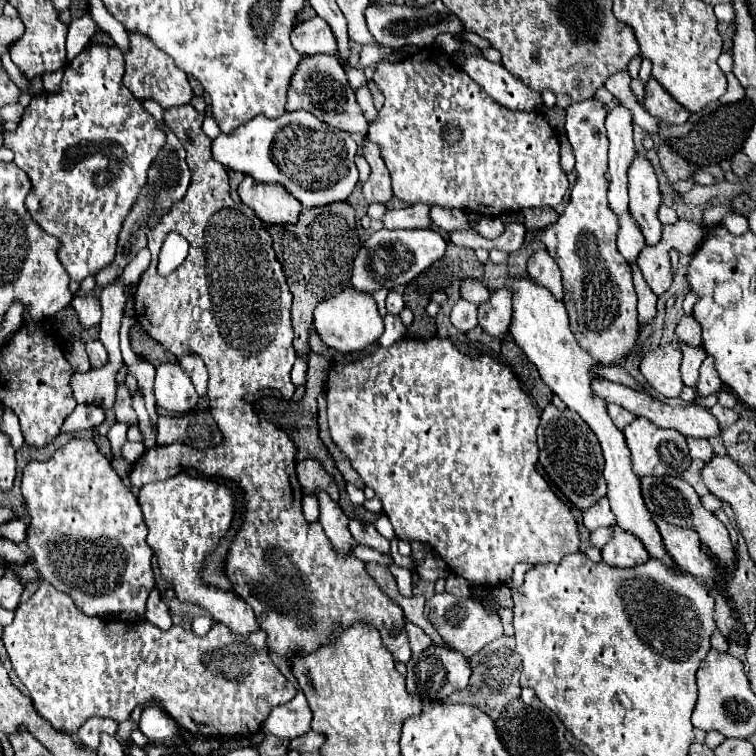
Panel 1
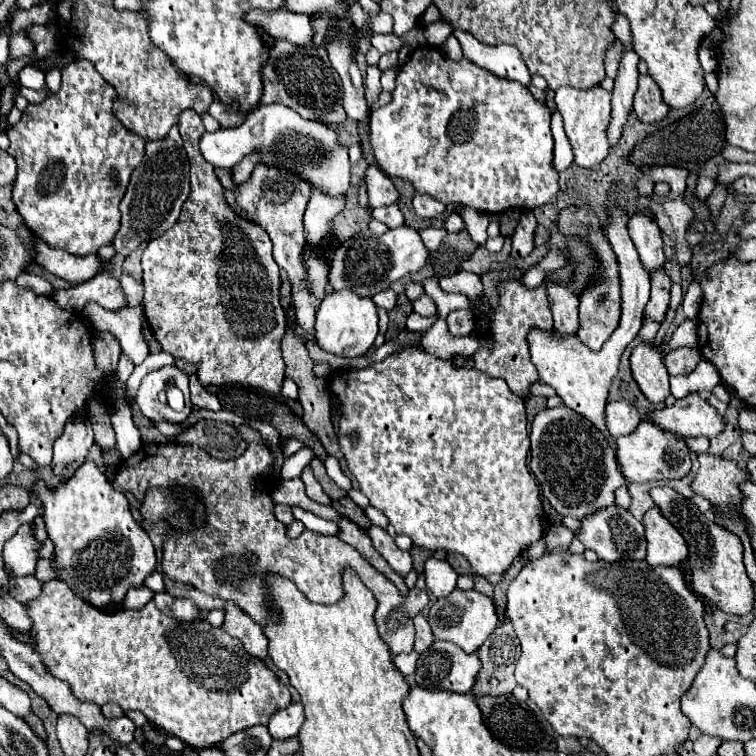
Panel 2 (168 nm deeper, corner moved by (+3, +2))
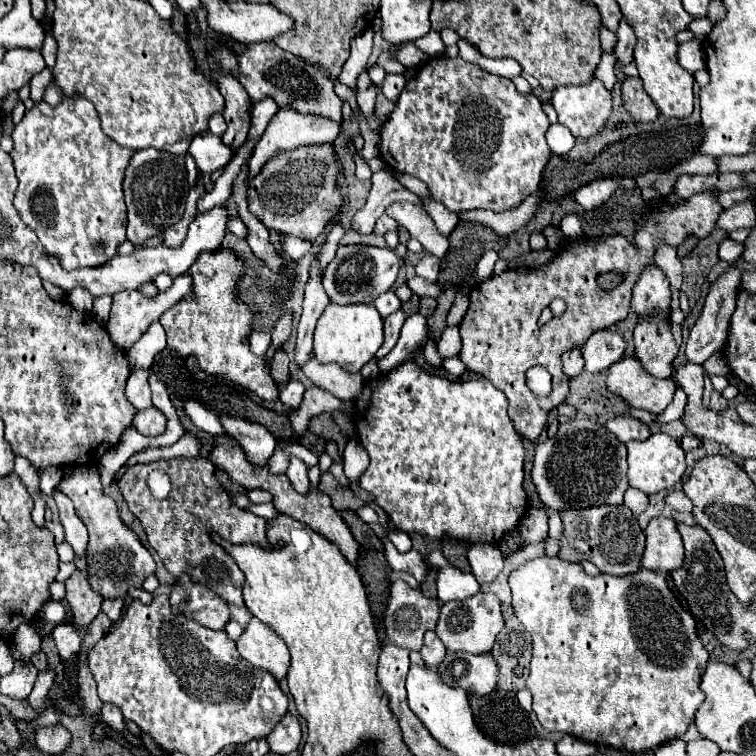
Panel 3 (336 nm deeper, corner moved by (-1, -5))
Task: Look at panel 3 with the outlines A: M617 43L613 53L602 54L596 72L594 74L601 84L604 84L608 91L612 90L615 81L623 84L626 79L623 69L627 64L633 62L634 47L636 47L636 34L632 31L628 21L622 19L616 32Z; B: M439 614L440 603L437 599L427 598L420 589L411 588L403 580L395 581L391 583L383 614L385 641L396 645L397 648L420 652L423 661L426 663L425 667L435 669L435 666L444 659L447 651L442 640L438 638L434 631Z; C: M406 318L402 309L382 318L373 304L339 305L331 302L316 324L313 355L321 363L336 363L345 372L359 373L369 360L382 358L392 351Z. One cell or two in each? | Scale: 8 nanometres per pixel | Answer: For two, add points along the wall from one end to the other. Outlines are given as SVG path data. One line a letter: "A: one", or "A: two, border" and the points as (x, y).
A: two, border (613, 53), (614, 67), (615, 80)
B: two, border (433, 630), (430, 628), (422, 636), (422, 644), (419, 651)
C: two, border (383, 318), (382, 343), (375, 357)

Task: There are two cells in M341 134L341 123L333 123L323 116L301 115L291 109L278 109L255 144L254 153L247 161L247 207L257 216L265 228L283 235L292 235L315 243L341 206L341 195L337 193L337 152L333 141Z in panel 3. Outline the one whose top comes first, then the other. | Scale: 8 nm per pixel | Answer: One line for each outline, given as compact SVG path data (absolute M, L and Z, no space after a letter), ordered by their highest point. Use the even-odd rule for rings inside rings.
M278 109L276 115L268 123L264 134L262 134L258 143L255 144L254 153L252 153L252 156L247 161L246 187L250 186L257 173L274 156L284 154L285 152L292 152L301 147L332 143L339 134L341 134L341 123L333 123L332 120L324 119L323 116L301 115L299 112L291 109Z
M333 143L301 147L271 158L247 187L247 207L265 228L315 243L341 206L337 193L337 152Z

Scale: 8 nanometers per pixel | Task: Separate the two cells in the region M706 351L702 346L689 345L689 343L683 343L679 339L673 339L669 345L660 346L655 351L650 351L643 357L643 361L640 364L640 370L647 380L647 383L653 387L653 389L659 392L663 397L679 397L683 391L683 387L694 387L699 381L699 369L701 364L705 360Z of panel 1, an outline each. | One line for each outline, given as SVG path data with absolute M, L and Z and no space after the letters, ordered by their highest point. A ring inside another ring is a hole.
M673 339L672 345L679 350L682 356L680 370L683 382L687 386L696 386L699 381L699 369L706 357L705 349L702 346L693 347L679 339Z
M672 343L644 355L640 370L653 389L663 397L679 397L686 384L681 375L681 353Z

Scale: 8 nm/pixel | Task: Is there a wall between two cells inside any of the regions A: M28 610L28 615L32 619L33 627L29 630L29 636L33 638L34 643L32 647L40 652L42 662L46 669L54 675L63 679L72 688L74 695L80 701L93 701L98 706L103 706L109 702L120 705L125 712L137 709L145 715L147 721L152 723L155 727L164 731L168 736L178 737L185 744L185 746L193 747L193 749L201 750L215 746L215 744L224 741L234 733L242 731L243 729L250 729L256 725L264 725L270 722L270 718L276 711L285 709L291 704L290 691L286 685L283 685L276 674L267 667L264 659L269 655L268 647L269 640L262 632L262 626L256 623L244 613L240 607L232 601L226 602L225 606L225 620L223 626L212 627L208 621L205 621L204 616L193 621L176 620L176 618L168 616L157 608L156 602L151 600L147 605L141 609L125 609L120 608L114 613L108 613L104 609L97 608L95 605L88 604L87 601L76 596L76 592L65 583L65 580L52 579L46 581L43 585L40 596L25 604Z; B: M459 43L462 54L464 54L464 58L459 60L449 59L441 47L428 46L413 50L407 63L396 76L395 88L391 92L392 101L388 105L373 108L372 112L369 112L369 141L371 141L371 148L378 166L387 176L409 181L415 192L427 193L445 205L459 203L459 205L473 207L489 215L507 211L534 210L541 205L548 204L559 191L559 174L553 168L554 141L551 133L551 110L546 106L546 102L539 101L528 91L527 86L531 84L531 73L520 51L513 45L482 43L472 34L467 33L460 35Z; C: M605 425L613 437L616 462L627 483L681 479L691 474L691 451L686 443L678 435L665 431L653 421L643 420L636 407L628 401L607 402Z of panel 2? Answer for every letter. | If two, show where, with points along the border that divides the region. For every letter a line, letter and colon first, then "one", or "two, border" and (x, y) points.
A: two, border (223, 626), (248, 652), (262, 660)
B: two, border (464, 58), (468, 58), (475, 64), (497, 75), (517, 80), (526, 86)
C: two, border (643, 420), (634, 430), (618, 436), (614, 440)

